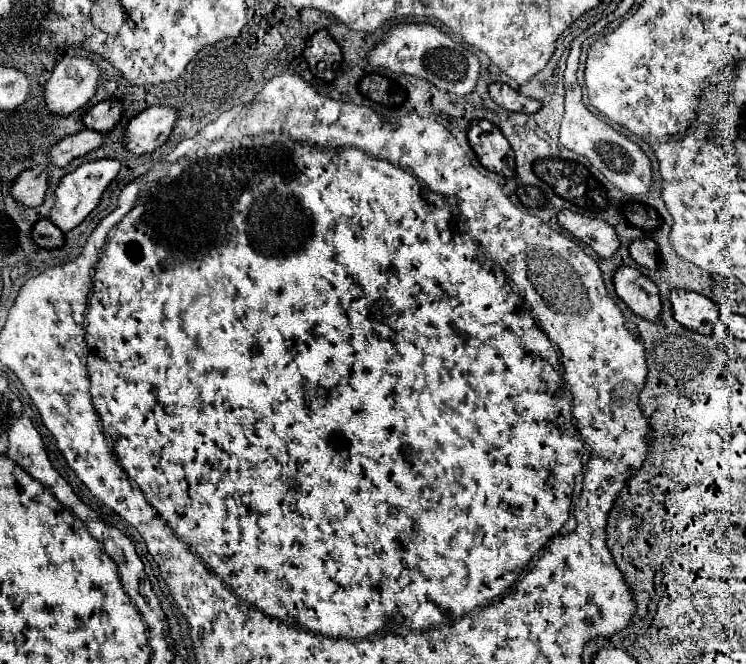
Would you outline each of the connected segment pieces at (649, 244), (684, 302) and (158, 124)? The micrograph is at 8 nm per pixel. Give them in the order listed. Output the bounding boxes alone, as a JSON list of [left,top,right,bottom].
[[631,238,661,270],[671,290,721,334],[123,106,177,156]]

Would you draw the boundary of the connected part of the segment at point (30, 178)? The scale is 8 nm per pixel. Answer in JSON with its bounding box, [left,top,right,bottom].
[11,166,47,208]

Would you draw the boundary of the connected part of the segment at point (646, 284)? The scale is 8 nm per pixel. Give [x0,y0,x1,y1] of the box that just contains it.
[615,266,661,322]

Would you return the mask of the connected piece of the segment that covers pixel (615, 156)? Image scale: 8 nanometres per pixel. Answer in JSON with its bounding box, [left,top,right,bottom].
[559,24,653,196]

